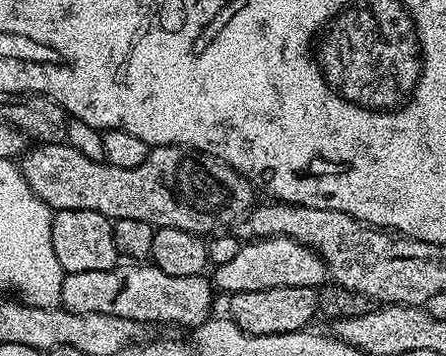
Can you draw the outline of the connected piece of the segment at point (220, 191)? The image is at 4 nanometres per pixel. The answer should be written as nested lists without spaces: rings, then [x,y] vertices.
[[[66,142],[40,144],[29,147],[24,155],[19,157],[18,167],[26,178],[30,190],[34,190],[34,194],[38,194],[38,198],[42,198],[42,202],[46,202],[49,208],[56,212],[94,210],[113,222],[122,218],[138,218],[138,222],[146,222],[155,229],[173,228],[207,237],[209,234],[219,233],[221,229],[231,229],[254,207],[254,199],[252,200],[254,185],[242,174],[238,174],[238,170],[234,170],[216,156],[178,144],[162,144],[153,147],[149,151],[146,162],[142,162],[142,166],[133,168],[119,168],[98,160],[91,160],[86,158],[86,154],[78,154],[78,150],[74,150]]]

